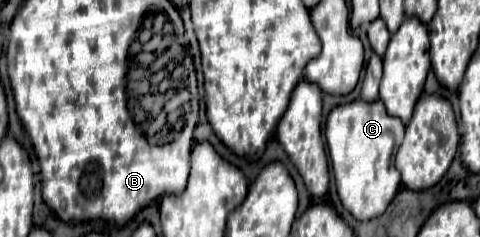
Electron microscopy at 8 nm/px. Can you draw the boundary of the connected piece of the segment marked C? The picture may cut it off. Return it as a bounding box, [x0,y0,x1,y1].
[326,98,405,220]

